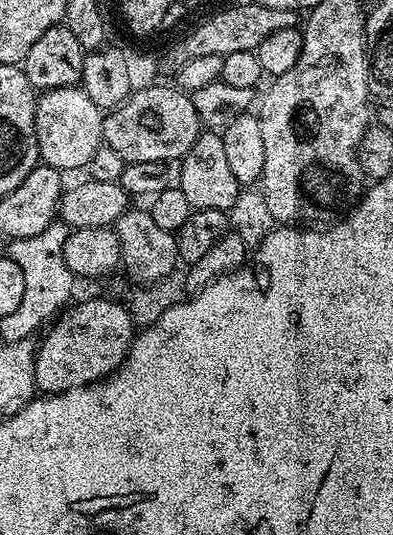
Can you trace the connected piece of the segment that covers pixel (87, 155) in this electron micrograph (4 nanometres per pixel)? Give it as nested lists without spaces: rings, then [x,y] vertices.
[[[82,87],[49,88],[35,101],[35,129],[39,143],[39,159],[50,168],[68,174],[74,168],[86,169],[103,143],[104,109],[98,108]]]

